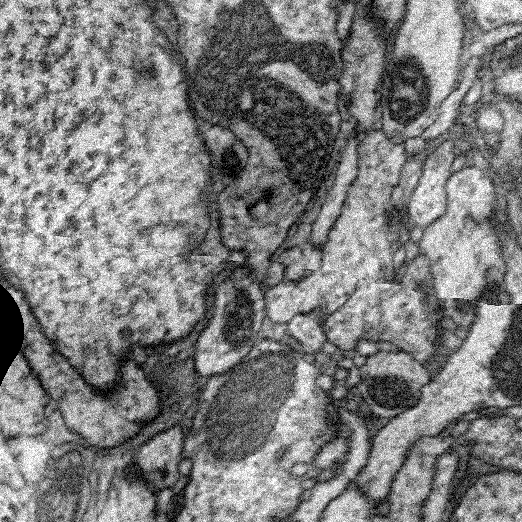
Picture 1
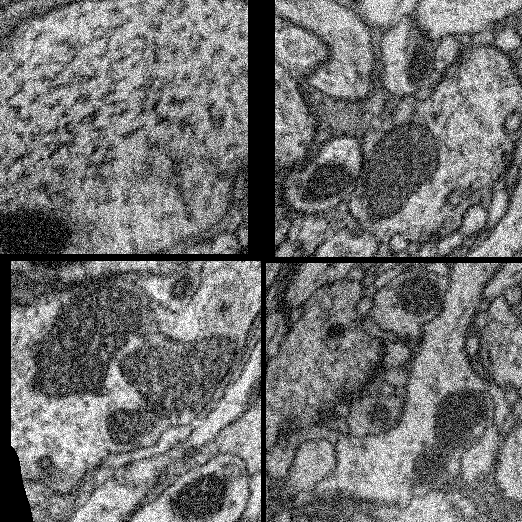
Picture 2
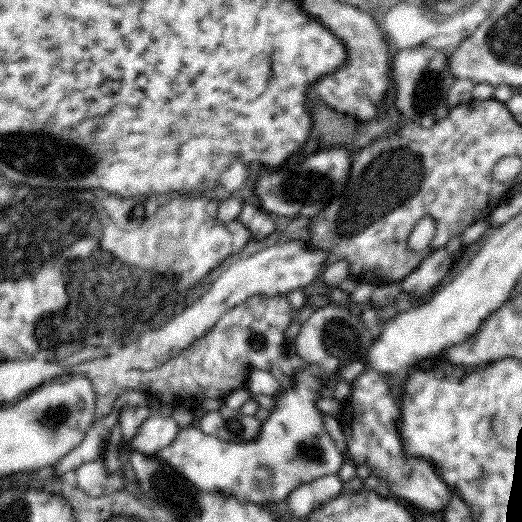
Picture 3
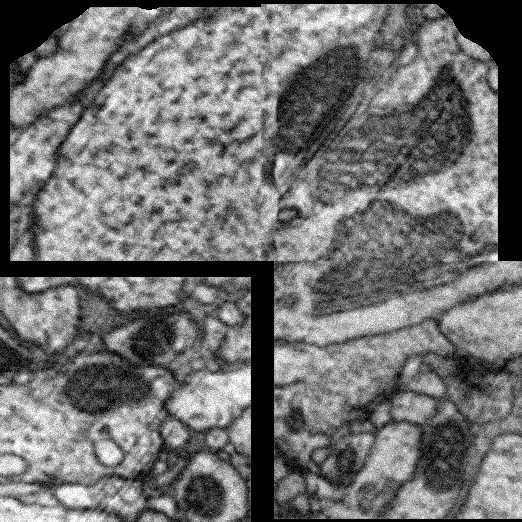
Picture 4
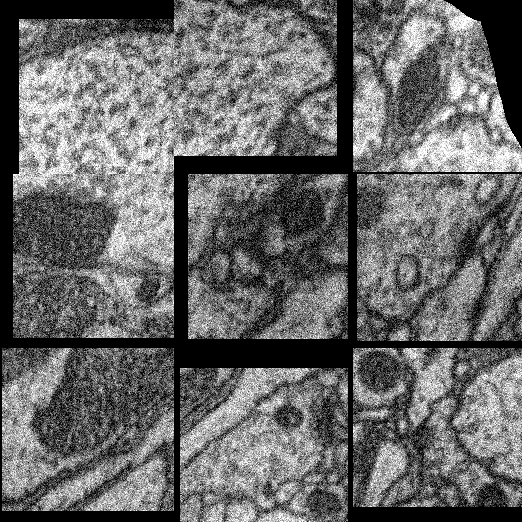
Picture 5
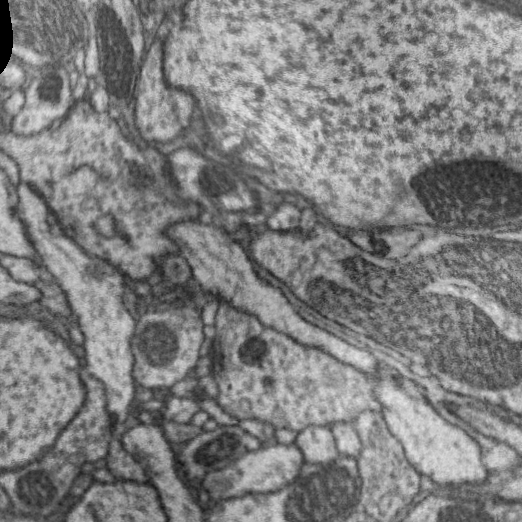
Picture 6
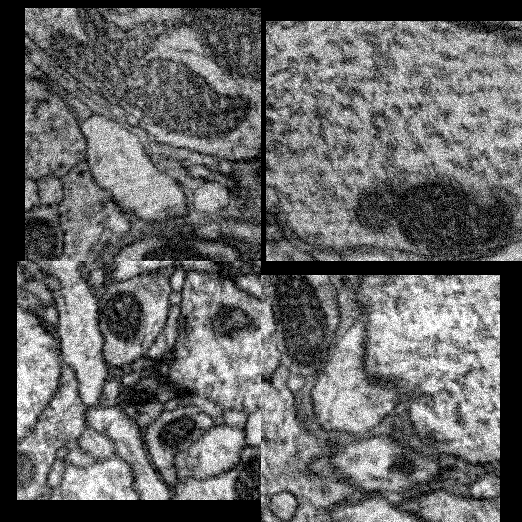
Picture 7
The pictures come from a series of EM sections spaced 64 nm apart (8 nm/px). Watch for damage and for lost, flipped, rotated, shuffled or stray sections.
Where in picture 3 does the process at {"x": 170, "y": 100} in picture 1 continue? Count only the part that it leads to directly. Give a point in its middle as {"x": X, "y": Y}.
{"x": 140, "y": 87}

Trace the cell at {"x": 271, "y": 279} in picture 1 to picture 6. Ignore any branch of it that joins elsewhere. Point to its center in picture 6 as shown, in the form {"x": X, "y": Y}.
{"x": 308, "y": 220}

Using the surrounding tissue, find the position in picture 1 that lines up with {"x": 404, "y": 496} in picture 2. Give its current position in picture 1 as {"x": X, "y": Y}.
{"x": 493, "y": 275}

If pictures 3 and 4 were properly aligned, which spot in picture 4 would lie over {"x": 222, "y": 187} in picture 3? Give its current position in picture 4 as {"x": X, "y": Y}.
{"x": 222, "y": 297}

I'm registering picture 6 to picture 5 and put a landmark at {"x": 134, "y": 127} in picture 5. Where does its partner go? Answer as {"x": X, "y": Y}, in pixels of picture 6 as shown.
{"x": 396, "y": 77}

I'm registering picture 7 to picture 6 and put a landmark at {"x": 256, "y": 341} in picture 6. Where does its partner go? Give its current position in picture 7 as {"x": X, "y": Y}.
{"x": 228, "y": 310}

